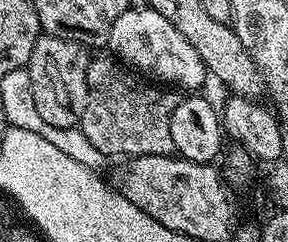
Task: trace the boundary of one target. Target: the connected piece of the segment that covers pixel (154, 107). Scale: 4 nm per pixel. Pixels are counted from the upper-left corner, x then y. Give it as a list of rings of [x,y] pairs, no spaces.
[[[110,55],[98,56],[92,59],[87,71],[89,102],[85,106],[81,125],[84,138],[103,156],[172,155],[175,147],[173,134],[169,130],[169,118],[173,118],[173,110],[181,99],[180,93],[164,90],[140,78]]]

